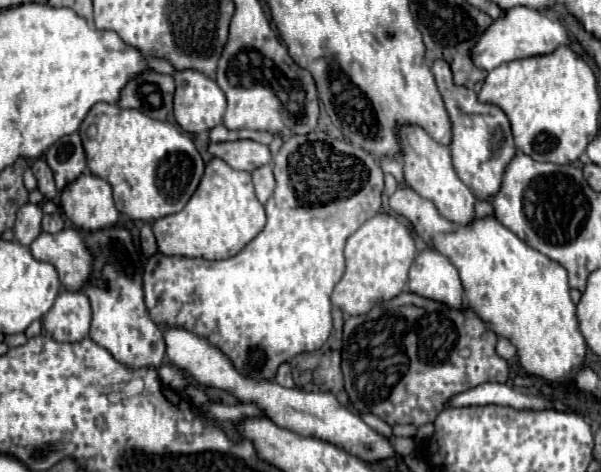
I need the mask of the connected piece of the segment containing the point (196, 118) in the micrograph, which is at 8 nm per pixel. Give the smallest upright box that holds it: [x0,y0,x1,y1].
[148,59,226,133]

